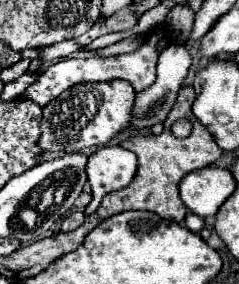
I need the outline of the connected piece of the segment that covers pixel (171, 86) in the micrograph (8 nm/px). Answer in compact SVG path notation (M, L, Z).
M173 42L165 52L159 54L155 84L135 98L135 118L131 122L133 128L149 128L167 118L189 66L191 56L183 44Z

